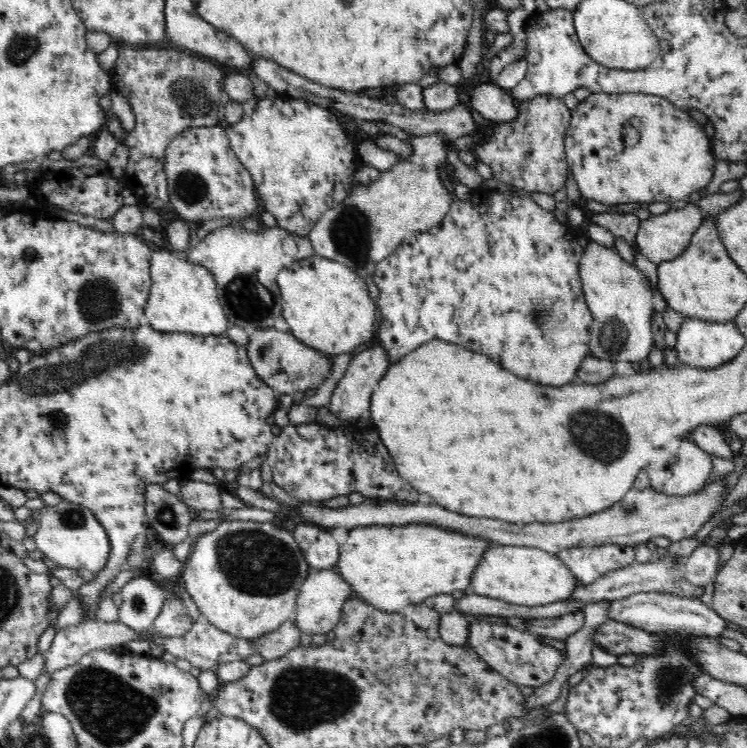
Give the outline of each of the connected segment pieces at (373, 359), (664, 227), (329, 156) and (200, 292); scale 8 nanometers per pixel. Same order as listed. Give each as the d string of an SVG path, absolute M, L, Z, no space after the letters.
M370 346L356 354L356 356L353 355L348 368L344 372L344 376L340 378L332 392L332 396L330 396L327 404L328 410L342 421L357 420L360 417L367 416L374 387L380 378L386 374L389 366L388 353L384 350L384 347Z
M697 203L689 204L681 209L670 209L659 215L651 214L640 223L640 228L636 232L637 246L654 264L658 265L662 262L674 260L688 248L694 232L702 224L703 218L704 212Z
M282 95L272 96L268 98L254 98L247 100L243 103L242 120L236 122L237 124L224 125L224 130L228 139L230 139L230 146L238 157L238 160L246 167L246 170L250 173L254 183L254 190L256 191L256 196L262 205L263 210L270 212L274 215L277 220L277 226L281 229L286 229L291 233L307 237L310 229L314 228L314 224L322 218L330 210L334 208L335 205L342 204L344 200L353 189L353 185L356 183L354 174L356 169L356 147L354 141L350 140L345 128L341 124L341 121L337 119L337 116L330 110L314 103L304 101L304 99L294 99L292 96L282 97Z
M164 247L150 254L150 296L144 306L146 323L160 332L185 332L220 336L229 327L229 319L218 298L216 279L200 264L192 264L185 253Z

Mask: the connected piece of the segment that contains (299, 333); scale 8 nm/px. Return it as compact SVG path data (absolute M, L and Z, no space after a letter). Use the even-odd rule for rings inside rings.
M314 254L290 264L288 269L278 274L276 280L283 302L280 314L289 324L289 332L308 347L328 356L346 354L356 350L360 344L370 341L376 335L376 314L378 314L376 303L370 297L366 282L345 264Z

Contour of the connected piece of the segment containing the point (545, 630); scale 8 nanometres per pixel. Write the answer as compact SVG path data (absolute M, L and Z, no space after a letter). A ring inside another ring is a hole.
M585 610L574 614L566 614L556 618L542 618L526 622L524 630L532 631L537 636L545 636L556 640L566 640L570 634L578 632L585 622Z

